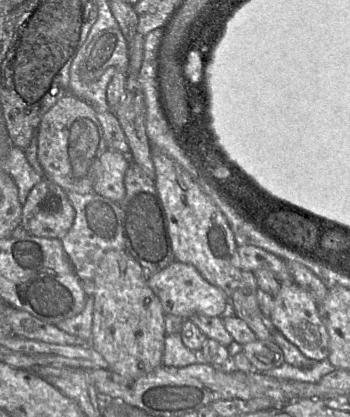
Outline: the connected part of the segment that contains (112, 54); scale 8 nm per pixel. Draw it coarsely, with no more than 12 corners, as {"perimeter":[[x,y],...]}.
{"perimeter":[[117,27],[92,39],[80,67],[84,82],[116,68],[106,94],[113,113],[124,95],[128,41]]}

